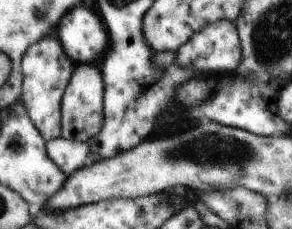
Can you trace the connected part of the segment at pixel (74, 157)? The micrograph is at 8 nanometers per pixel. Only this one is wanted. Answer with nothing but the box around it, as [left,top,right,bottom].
[46,136,92,176]

